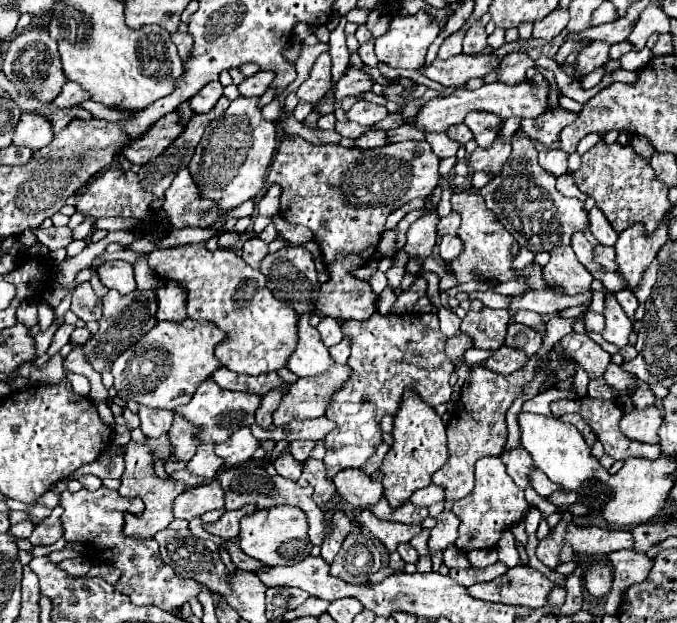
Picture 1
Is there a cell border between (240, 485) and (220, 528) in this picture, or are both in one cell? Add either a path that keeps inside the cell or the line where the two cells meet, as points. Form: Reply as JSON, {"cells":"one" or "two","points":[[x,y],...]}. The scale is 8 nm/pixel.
{"cells":"two","points":[[227,511],[239,510],[240,508],[247,506],[248,504],[255,504],[255,507],[257,507],[257,509]]}

